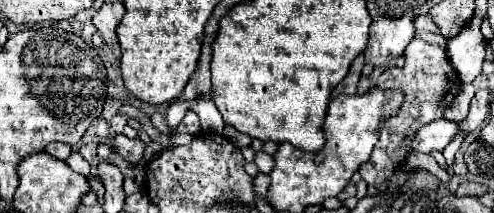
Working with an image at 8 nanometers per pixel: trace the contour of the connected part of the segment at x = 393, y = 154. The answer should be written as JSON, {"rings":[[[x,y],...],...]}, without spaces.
{"rings":[[[412,38],[412,42],[406,46],[404,50],[404,66],[402,68],[388,68],[380,74],[378,78],[378,88],[390,88],[390,90],[402,90],[404,92],[404,102],[402,102],[402,110],[394,116],[390,116],[386,122],[382,122],[380,126],[380,138],[378,144],[372,150],[372,156],[368,162],[364,162],[360,166],[360,174],[362,178],[368,182],[368,196],[374,196],[376,190],[374,186],[384,182],[386,178],[390,178],[394,174],[394,170],[406,160],[408,152],[410,152],[410,142],[414,140],[414,134],[428,122],[442,118],[444,108],[452,102],[454,94],[452,94],[452,86],[456,92],[460,92],[462,84],[458,74],[454,74],[454,68],[448,62],[446,50],[440,46],[430,46],[424,40]]]}

